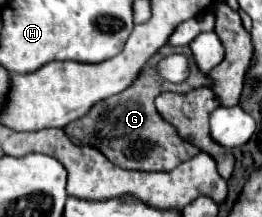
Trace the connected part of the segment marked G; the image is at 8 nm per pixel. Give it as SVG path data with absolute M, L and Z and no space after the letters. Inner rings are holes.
M163 46L147 62L147 66L143 68L141 76L135 80L135 84L131 84L121 94L115 94L115 96L111 96L111 98L107 98L103 102L97 102L81 120L69 124L65 128L65 132L67 132L67 136L75 144L99 148L117 166L131 168L131 170L173 170L181 162L185 162L187 158L197 156L199 150L191 142L185 142L177 134L177 130L173 128L173 124L169 124L167 120L161 118L161 114L155 108L155 98L159 94L163 94L163 92L187 94L189 90L195 90L195 88L201 88L201 86L211 86L211 84L213 84L211 78L197 68L189 46ZM169 54L183 54L189 60L191 74L189 74L189 78L183 84L167 82L157 72L159 60L165 58L165 56L169 56ZM101 132L103 132L103 142L101 142Z

